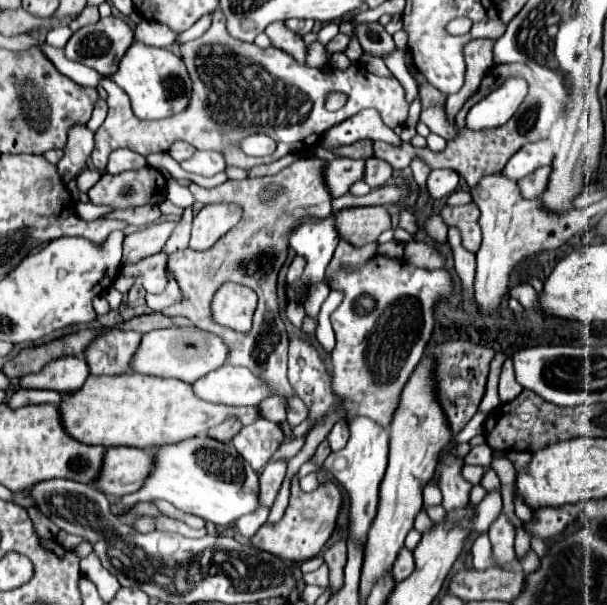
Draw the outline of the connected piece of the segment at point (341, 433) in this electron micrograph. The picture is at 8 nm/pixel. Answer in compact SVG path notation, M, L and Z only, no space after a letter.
M339 420L339 422L333 426L333 430L329 432L329 444L331 444L331 450L337 452L337 450L345 448L347 440L349 440L349 428L347 428L347 422L345 422L345 420Z

